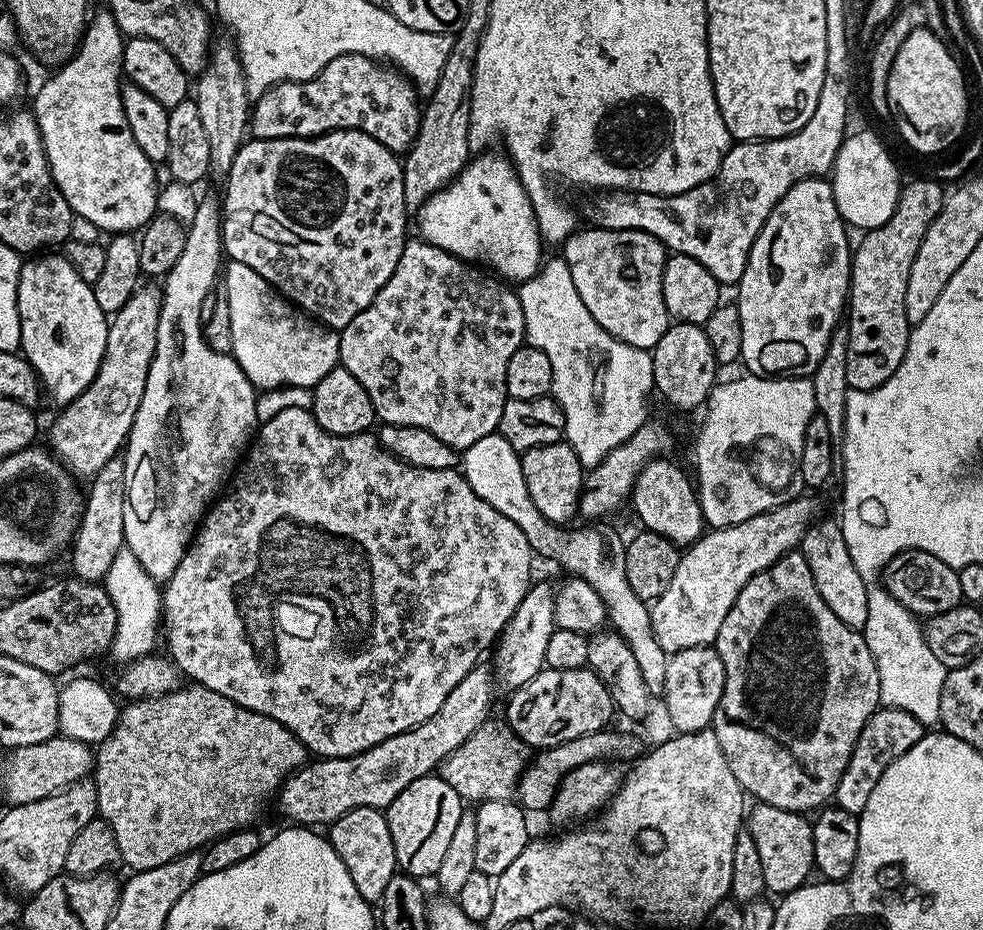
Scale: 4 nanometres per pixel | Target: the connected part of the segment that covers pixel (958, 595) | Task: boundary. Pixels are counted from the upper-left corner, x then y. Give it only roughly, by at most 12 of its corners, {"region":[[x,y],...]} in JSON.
{"region":[[926,550],[899,552],[882,586],[917,618],[964,600],[958,571]]}

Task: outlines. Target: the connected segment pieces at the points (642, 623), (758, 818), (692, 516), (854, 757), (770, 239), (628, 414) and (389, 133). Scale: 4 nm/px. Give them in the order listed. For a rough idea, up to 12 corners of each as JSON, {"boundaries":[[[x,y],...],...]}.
{"boundaries":[[[499,431],[463,449],[474,494],[537,557],[598,590],[653,697],[670,654],[626,582],[625,537],[607,523],[548,521],[521,453]],[[759,802],[746,827],[769,893],[814,872],[812,820]],[[668,458],[636,476],[630,508],[672,544],[706,525],[693,481]],[[877,708],[836,787],[859,817],[886,766],[925,735],[914,714]],[[827,179],[774,206],[738,285],[740,360],[811,377],[852,282]],[[563,257],[519,285],[565,441],[598,465],[649,419],[652,353],[614,338]],[[342,54],[255,97],[257,140],[343,128],[407,153],[422,100],[403,72]]]}

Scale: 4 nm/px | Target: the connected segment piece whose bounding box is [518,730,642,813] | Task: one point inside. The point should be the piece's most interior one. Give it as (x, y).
(538, 784)

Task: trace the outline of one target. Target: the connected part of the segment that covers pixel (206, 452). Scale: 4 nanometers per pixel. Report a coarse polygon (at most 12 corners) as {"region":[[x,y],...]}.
{"region":[[197,203],[162,280],[122,452],[124,543],[182,562],[258,431],[257,389],[204,337],[226,260]]}

